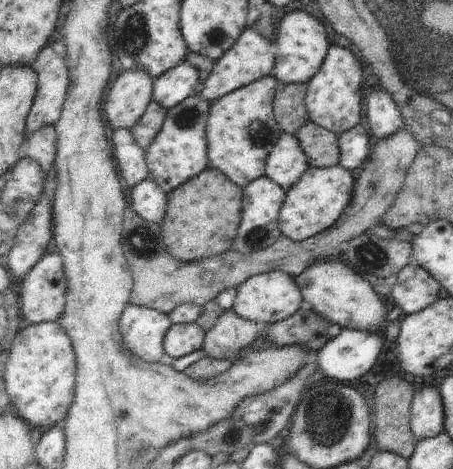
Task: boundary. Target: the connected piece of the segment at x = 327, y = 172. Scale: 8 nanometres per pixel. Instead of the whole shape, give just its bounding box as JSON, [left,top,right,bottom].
[279,163,356,242]

